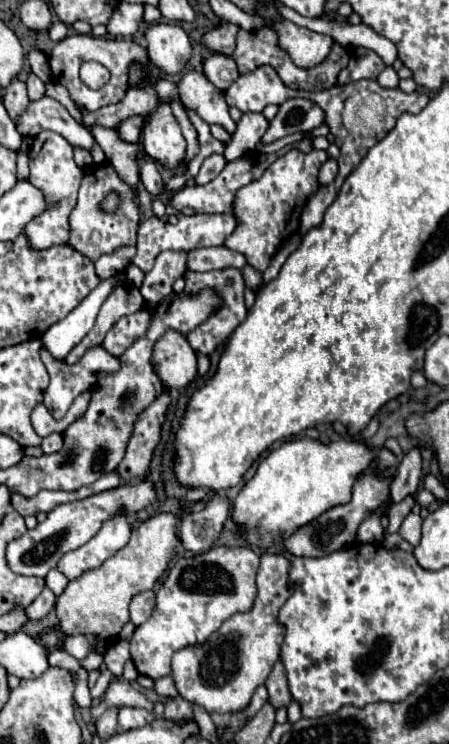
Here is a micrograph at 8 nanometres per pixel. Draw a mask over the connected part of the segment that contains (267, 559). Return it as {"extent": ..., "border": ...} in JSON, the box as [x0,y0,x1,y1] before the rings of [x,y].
{"extent":[172,552,288,714],"border":[[[264,552],[256,578],[258,596],[250,612],[228,618],[204,644],[182,648],[172,658],[172,678],[178,696],[190,704],[200,704],[210,714],[240,712],[250,704],[258,686],[262,686],[280,656],[284,628],[278,624],[278,610],[288,600],[288,558]]]}

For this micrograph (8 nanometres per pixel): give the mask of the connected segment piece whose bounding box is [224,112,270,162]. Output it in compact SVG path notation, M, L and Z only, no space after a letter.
M258 112L242 114L236 134L226 144L224 158L230 162L230 160L240 158L246 152L252 152L256 148L256 144L260 142L260 138L264 136L264 132L268 130L268 124L270 122L264 118L264 114L258 114Z

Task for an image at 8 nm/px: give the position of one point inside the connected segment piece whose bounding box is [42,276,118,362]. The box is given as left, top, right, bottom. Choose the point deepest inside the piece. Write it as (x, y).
(60, 338)

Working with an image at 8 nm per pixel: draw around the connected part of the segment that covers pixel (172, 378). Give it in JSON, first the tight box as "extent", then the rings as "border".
{"extent":[152,330,196,388],"border":[[[175,330],[167,331],[153,349],[152,368],[164,388],[184,388],[190,384],[196,370],[196,354],[186,336]]]}

